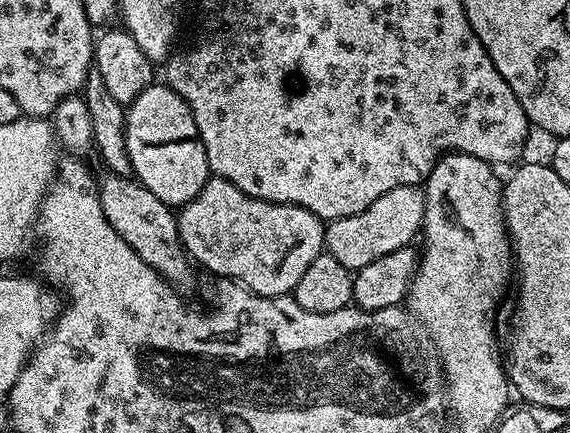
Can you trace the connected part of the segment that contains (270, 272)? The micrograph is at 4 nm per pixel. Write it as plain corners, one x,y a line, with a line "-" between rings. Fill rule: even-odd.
211,175
205,187
177,213
179,237
196,266
208,269
259,297
294,294
309,263
324,252
325,222
300,205
273,203
245,195
233,183

